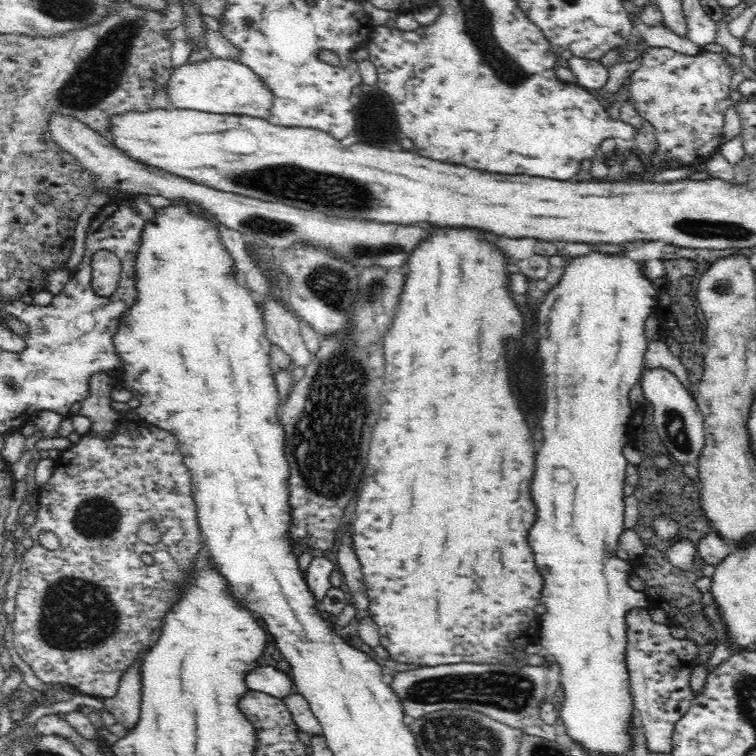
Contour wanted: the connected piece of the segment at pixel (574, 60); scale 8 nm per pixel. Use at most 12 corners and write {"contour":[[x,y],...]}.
{"contour":[[574,55],[564,62],[575,84],[599,89],[607,70],[599,60]]}

